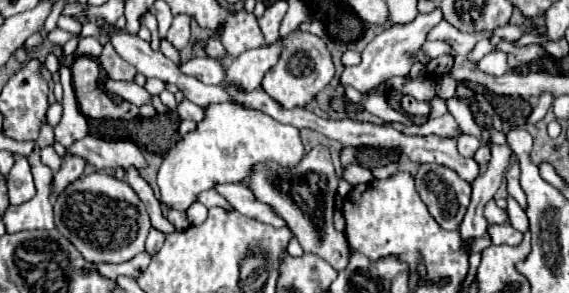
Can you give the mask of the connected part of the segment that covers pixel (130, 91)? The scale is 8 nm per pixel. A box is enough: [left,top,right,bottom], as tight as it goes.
[103,80,153,106]

